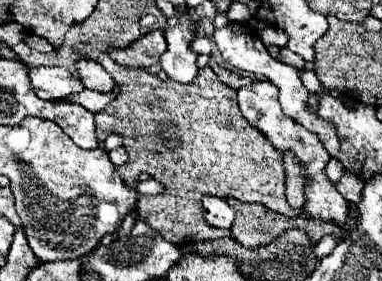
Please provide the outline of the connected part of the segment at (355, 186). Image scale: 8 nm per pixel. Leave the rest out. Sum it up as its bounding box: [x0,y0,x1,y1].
[337,172,363,204]

